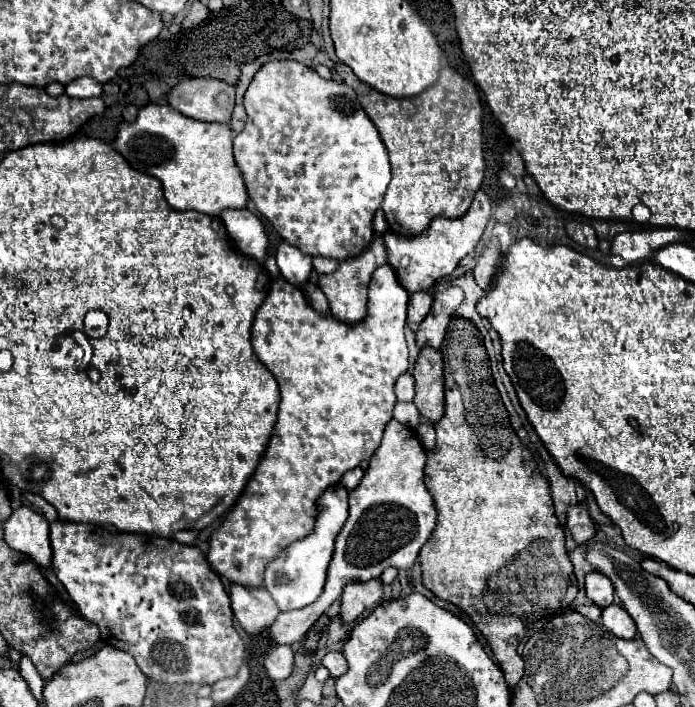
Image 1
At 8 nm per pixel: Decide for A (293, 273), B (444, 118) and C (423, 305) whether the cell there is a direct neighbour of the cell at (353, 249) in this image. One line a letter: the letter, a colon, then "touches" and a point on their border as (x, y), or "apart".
A: touches (297, 248)
B: touches (378, 133)
C: apart

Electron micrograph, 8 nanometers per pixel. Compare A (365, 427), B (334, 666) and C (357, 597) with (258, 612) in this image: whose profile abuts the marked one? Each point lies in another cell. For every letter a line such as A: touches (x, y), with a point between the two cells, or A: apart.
A: touches (245, 585)
B: apart
C: apart

